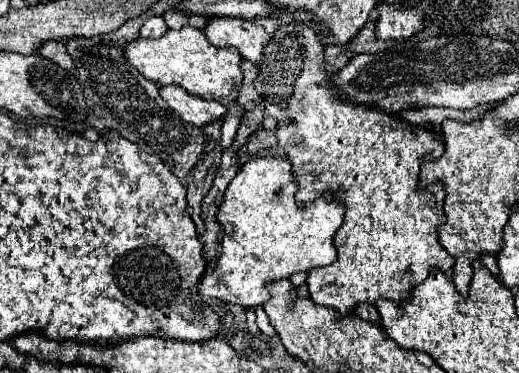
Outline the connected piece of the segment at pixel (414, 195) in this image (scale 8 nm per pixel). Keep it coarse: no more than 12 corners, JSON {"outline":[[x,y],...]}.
{"outline":[[324,35],[264,45],[254,89],[302,205],[338,191],[314,303],[406,299],[432,267],[444,137],[348,101]]}

